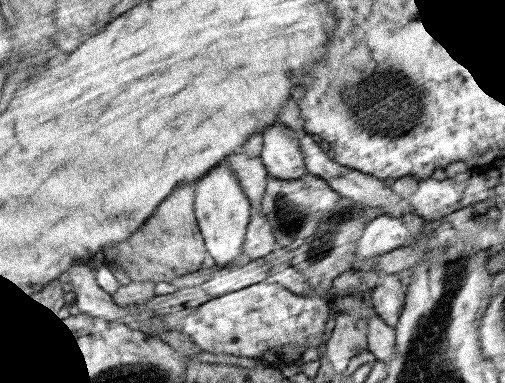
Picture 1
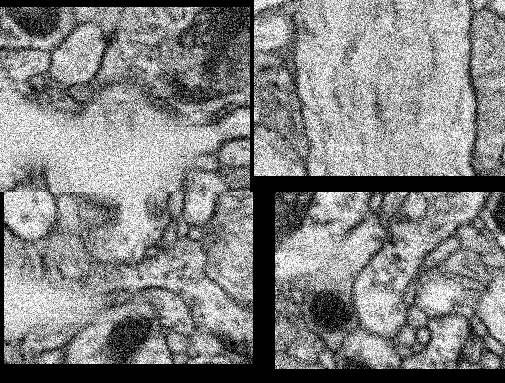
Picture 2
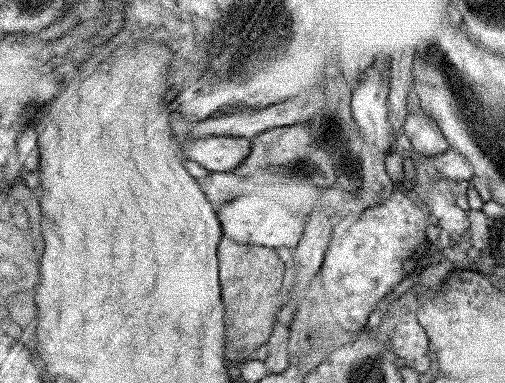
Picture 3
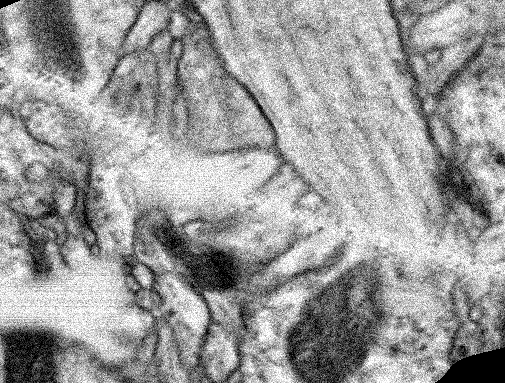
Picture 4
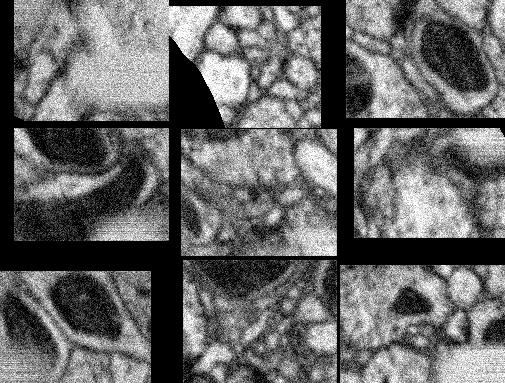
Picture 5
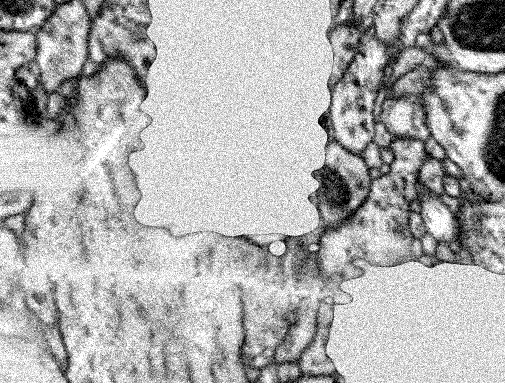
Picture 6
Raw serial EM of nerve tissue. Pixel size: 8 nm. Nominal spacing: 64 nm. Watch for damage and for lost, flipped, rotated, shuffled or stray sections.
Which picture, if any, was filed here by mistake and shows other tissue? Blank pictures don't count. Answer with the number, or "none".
5

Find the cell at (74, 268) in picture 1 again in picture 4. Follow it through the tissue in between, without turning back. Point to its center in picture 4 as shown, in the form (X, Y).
(152, 17)

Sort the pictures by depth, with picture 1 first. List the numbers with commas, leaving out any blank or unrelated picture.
1, 3, 4, 6, 2

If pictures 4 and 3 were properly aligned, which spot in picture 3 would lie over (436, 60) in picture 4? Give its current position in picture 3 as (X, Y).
(17, 215)

